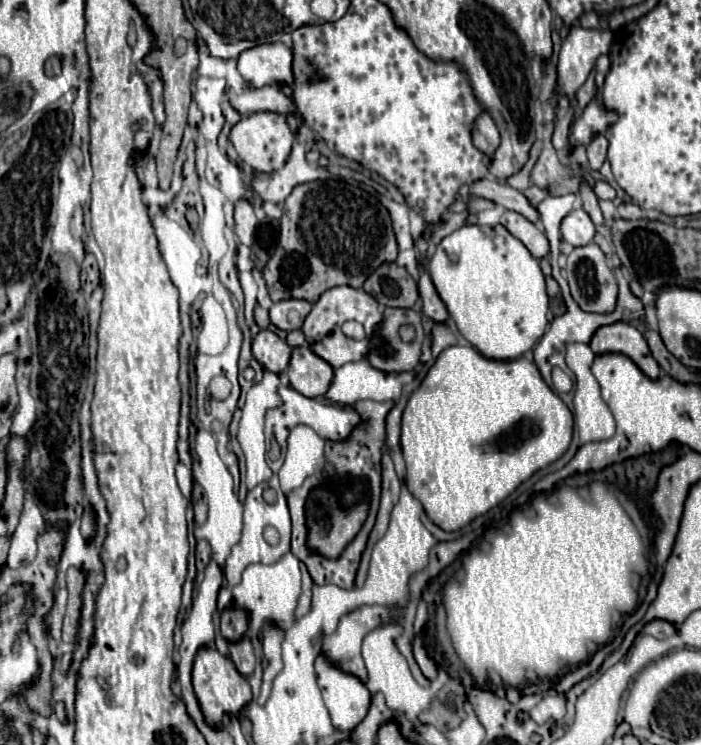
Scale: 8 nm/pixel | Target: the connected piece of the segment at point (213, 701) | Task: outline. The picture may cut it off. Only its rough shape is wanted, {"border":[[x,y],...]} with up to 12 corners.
{"border":[[215,646],[201,648],[193,688],[217,726],[251,700],[247,678]]}

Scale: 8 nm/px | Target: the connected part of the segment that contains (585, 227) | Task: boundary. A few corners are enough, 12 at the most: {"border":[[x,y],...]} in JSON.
{"border":[[583,208],[561,222],[571,246],[589,244],[595,226]]}

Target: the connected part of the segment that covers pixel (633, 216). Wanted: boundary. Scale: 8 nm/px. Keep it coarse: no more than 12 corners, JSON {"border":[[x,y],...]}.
{"border":[[623,202],[617,210],[625,220],[643,218],[637,204]]}

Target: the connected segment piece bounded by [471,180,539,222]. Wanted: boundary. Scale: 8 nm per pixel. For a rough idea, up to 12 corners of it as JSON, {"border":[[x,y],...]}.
{"border":[[477,180],[471,194],[521,212],[537,222],[537,210],[505,182]]}

